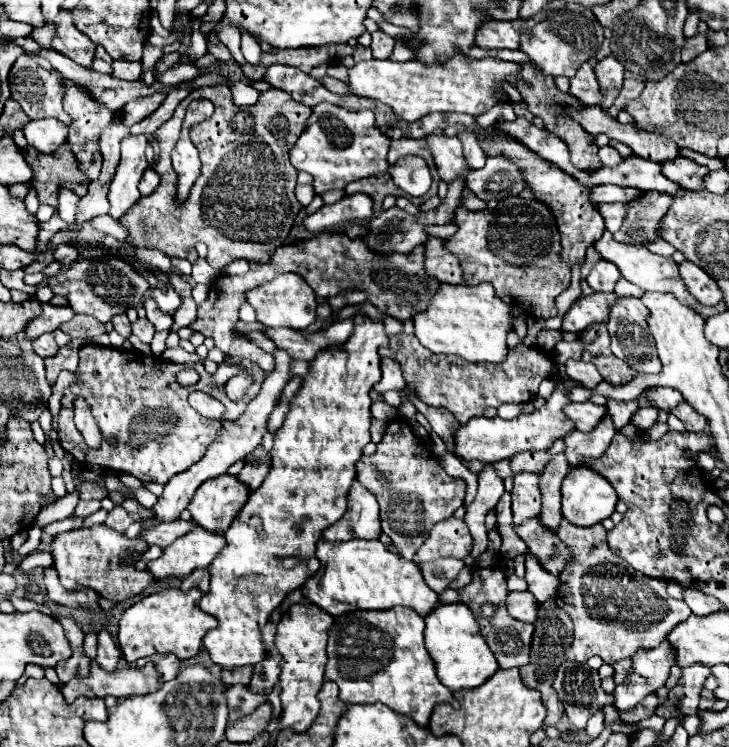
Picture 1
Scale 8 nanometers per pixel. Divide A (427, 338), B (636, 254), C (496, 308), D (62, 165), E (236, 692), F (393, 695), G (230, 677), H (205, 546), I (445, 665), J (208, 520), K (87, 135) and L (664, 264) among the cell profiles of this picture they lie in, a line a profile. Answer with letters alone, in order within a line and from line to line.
A C
B L
D
E
F
G
H
I
J
K

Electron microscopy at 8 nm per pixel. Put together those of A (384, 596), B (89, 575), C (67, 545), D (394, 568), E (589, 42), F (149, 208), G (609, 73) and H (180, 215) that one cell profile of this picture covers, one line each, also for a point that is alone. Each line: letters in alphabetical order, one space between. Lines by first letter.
A D
B C
E
F H
G

